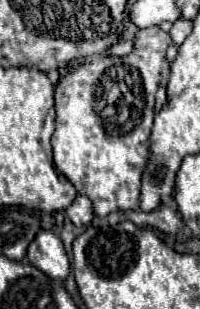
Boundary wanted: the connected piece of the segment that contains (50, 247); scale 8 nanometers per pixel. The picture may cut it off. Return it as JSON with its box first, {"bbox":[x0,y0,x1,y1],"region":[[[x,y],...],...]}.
{"bbox":[27,230,69,280],"region":[[[41,230],[37,238],[27,248],[27,258],[49,278],[65,280],[69,274],[69,258],[65,254],[63,242],[51,230]]]}

